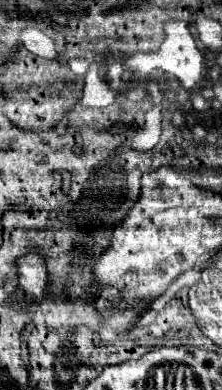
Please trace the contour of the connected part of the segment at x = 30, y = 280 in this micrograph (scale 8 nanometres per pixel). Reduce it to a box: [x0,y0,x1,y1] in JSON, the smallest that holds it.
[17,254,49,296]

